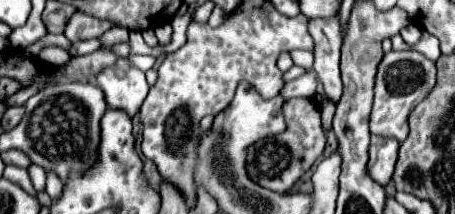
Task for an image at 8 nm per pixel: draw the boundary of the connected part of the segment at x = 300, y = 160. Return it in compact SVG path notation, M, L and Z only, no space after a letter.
M295 97L285 101L283 115L285 115L287 129L279 135L269 135L249 145L245 153L249 179L253 179L257 185L275 193L287 193L313 167L313 163L323 155L323 149L325 149L321 113L313 99Z

